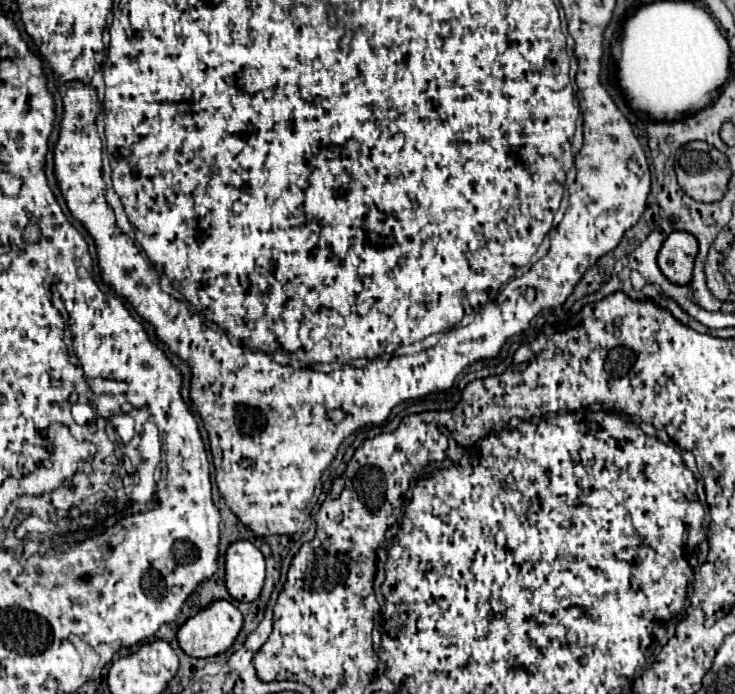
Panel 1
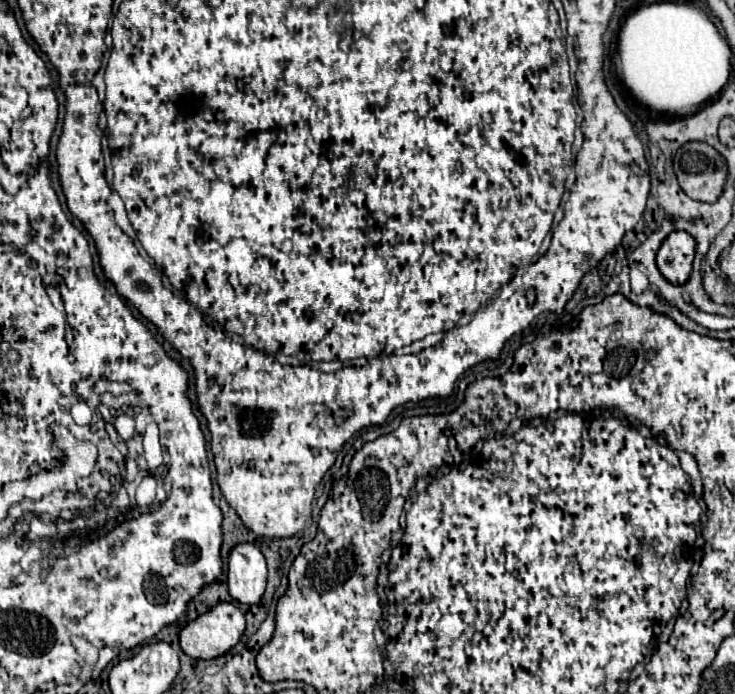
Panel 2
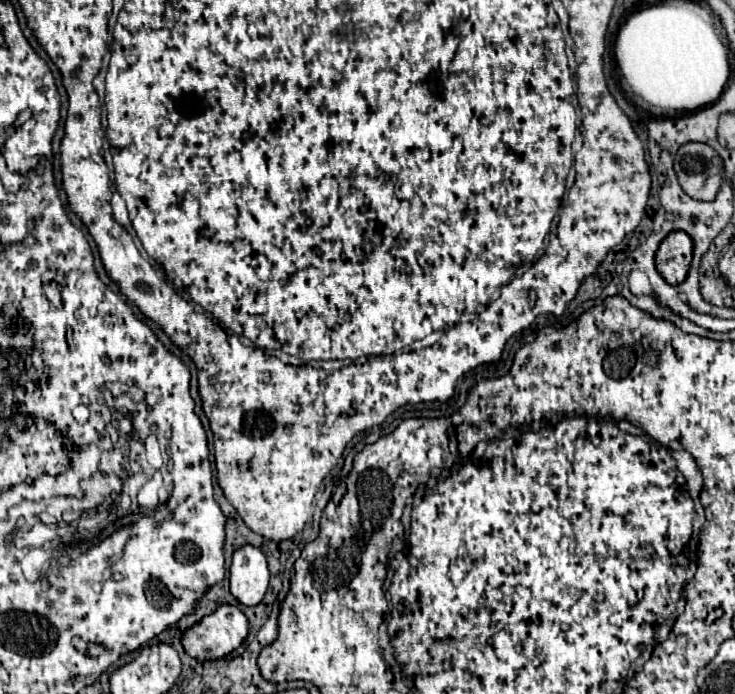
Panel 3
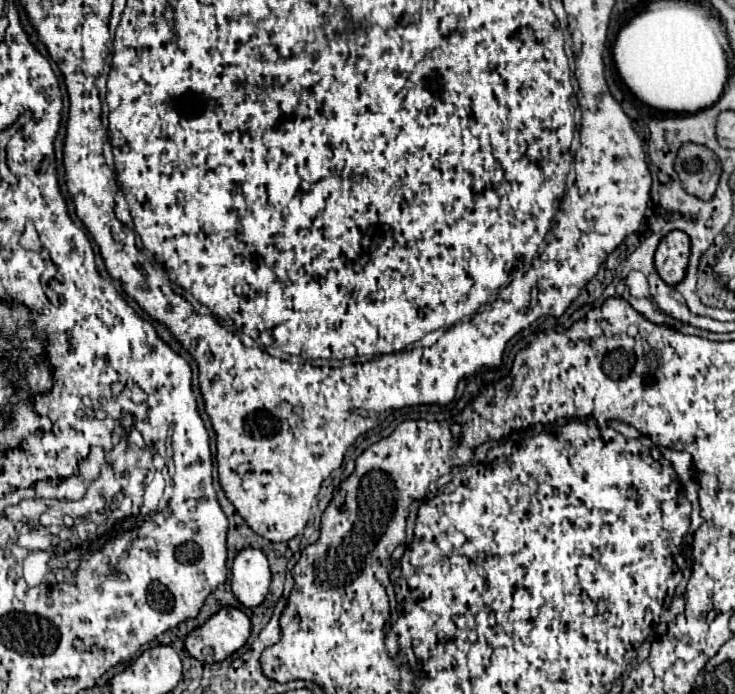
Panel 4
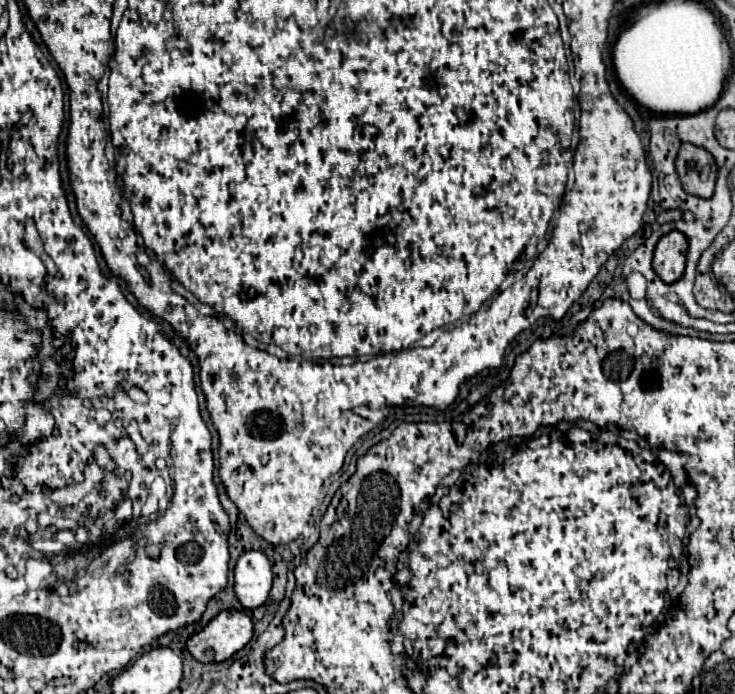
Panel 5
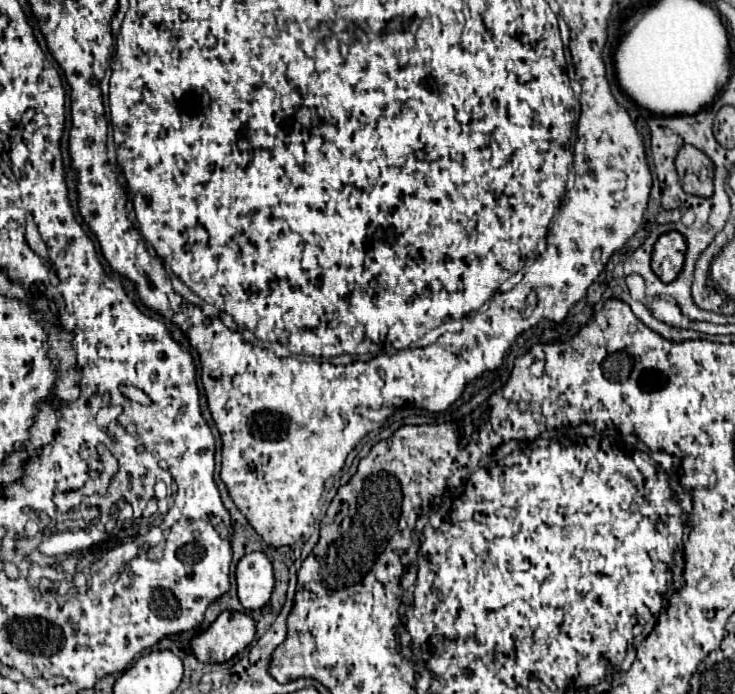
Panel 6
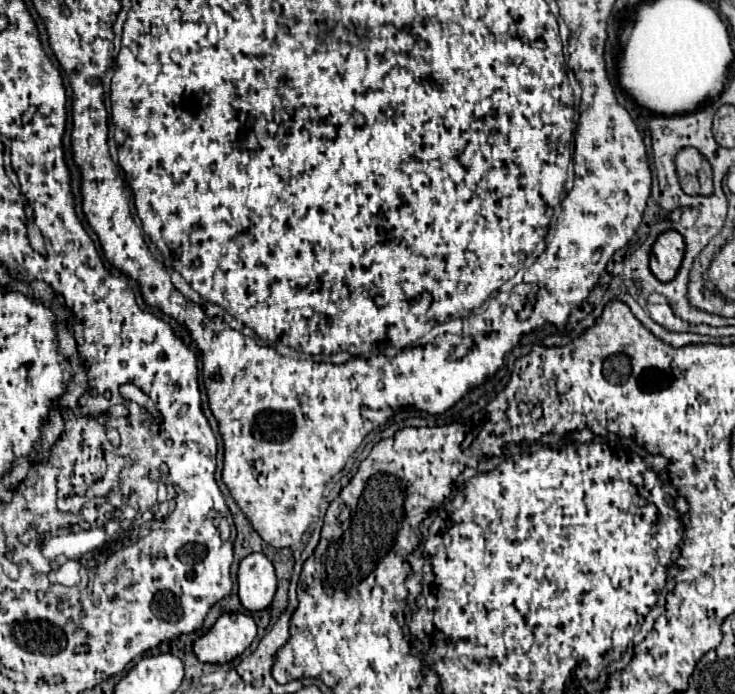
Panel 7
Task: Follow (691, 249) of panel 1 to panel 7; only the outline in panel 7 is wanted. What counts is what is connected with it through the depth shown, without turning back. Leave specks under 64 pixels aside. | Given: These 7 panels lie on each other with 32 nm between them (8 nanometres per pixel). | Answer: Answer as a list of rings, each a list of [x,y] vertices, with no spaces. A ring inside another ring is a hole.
[[[676,230],[658,236],[650,254],[650,270],[660,282],[674,280],[684,258],[684,238]]]

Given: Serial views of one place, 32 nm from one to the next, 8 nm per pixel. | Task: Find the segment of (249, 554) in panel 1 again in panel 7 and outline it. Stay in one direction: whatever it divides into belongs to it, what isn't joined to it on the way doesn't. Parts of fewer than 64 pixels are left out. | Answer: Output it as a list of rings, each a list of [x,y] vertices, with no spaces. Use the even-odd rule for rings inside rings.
[[[248,554],[238,566],[238,596],[246,610],[256,612],[270,606],[276,592],[272,562],[262,554]]]

